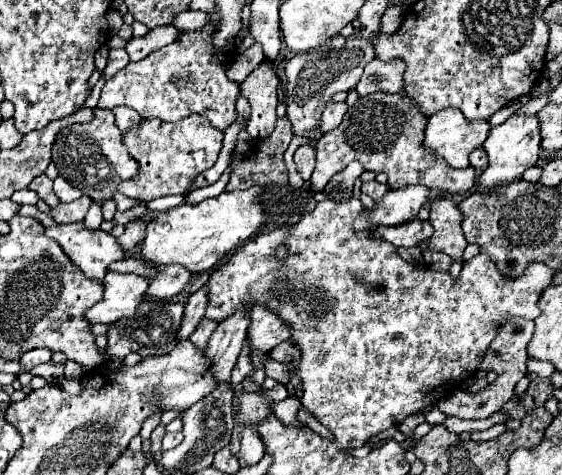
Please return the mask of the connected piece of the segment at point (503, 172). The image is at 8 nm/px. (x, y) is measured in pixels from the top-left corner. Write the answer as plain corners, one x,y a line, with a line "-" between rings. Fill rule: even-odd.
513,115
503,125
493,127
489,131
489,137
483,143
483,149
489,155
489,167
479,177
479,191
499,187
509,181
517,181
521,173
529,167
533,167
539,159
541,149
541,135
539,135
539,119
537,115

